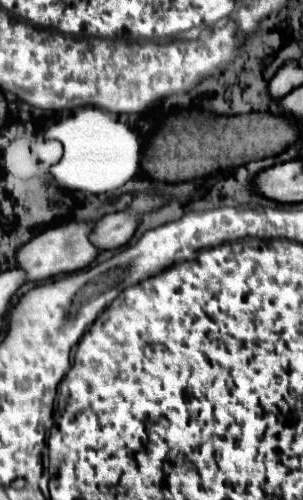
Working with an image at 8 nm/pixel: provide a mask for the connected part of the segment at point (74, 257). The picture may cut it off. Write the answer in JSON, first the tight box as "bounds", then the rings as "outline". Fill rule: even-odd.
{"bounds":[16,222,98,282],"outline":[[[68,222],[64,226],[48,228],[46,232],[34,236],[16,252],[16,268],[26,272],[26,282],[38,282],[58,274],[68,274],[86,268],[98,256],[98,250],[88,240],[92,226],[94,224],[86,222]]]}

